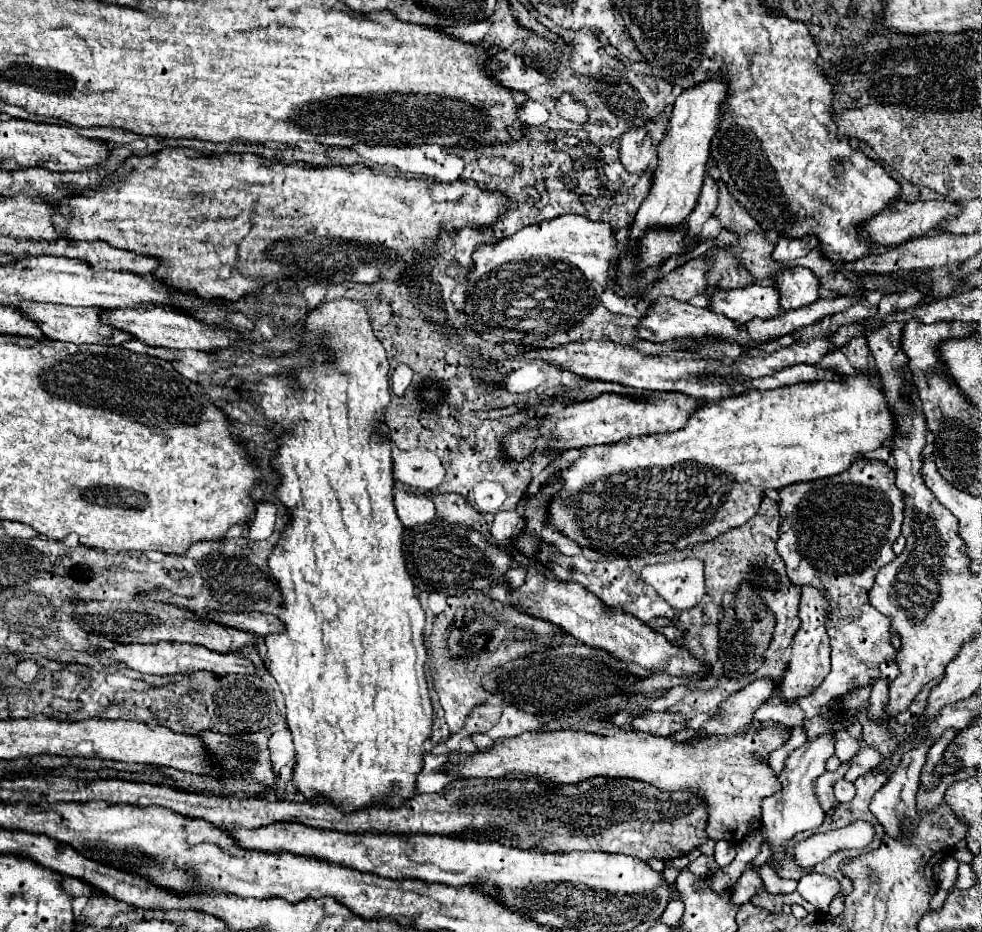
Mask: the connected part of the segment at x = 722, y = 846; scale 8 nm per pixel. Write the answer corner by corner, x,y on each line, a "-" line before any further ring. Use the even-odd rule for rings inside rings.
726,840
716,842
714,860
718,862
718,866
728,866
734,860
734,846
730,842
726,842

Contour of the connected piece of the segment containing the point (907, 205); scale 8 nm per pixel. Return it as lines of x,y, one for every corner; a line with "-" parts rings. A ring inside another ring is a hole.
934,200
934,202
894,202
890,204
890,208
886,208
884,212
880,212
878,216
874,216
874,220
870,220
870,226
858,228
860,230
860,240
870,240
870,244
878,244
878,246
894,246
894,244
904,244
910,238
918,238
924,236
932,230
936,230
936,226
948,218
950,214
956,214
960,208
952,202
946,200

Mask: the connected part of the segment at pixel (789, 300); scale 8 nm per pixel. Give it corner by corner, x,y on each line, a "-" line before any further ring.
784,268
774,274
774,286
782,296
784,310
796,310
800,306
812,304
818,300
818,278
808,268

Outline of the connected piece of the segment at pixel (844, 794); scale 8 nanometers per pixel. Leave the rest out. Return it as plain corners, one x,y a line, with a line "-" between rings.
842,778
842,780
836,782
834,792
836,792
836,800
838,802
850,802
854,798
854,784

